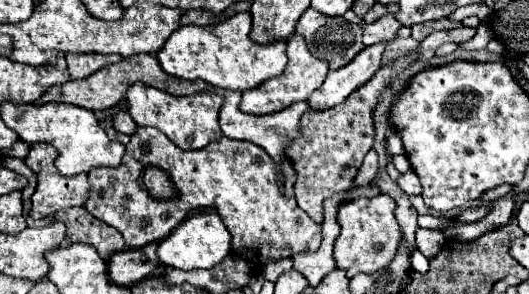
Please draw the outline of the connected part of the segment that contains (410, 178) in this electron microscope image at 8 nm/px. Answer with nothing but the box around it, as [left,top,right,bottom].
[396,169,422,195]

